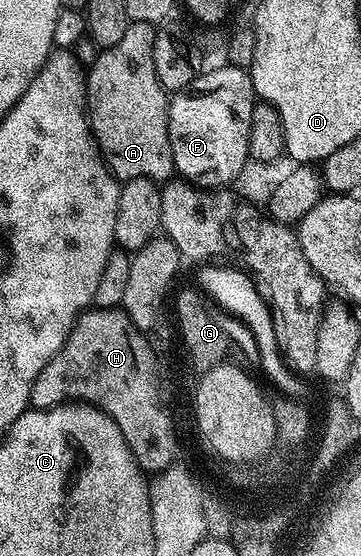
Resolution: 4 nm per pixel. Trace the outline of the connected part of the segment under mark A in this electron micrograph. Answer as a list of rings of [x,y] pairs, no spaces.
[[[130,22],[127,33],[117,44],[98,50],[97,60],[87,71],[85,98],[87,118],[93,131],[93,140],[105,158],[105,164],[119,181],[127,179],[152,179],[165,181],[174,174],[171,137],[169,136],[169,104],[167,92],[155,73],[155,37],[152,23]]]

